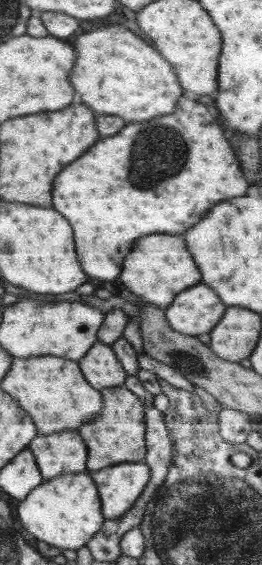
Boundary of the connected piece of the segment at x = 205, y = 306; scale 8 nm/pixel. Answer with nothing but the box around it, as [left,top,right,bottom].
[164,284,225,336]

